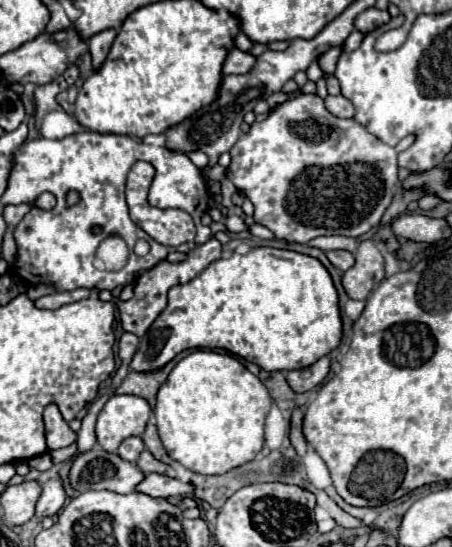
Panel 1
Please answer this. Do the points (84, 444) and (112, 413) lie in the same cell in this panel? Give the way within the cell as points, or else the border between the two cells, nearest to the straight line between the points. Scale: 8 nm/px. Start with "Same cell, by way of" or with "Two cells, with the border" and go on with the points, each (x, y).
Two cells, with the border (97, 445), (96, 423), (98, 420), (98, 415), (100, 414), (100, 411), (104, 409), (104, 405), (106, 405), (108, 399), (110, 399), (111, 393)

